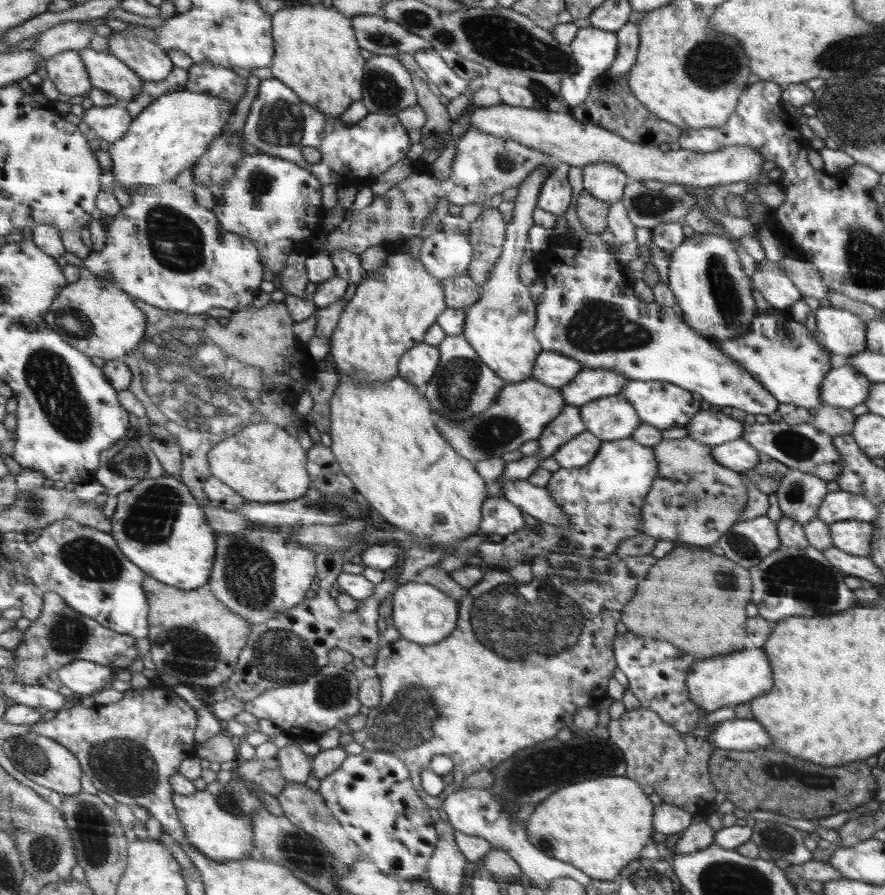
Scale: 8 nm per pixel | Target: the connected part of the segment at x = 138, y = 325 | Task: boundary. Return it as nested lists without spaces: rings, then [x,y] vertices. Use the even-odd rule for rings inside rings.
[[[72,252],[64,254],[62,261],[65,265],[78,266],[83,273],[81,280],[70,283],[54,302],[47,316],[50,328],[61,333],[74,348],[106,361],[124,359],[131,351],[137,350],[150,335],[148,313],[136,304],[135,297],[118,283],[97,276],[84,265],[84,259]]]

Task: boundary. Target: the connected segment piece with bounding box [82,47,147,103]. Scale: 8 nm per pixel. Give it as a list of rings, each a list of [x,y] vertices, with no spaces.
[[[91,47],[82,49],[82,57],[88,65],[95,88],[116,94],[122,103],[136,100],[142,94],[147,80],[125,60],[112,52],[98,52]]]

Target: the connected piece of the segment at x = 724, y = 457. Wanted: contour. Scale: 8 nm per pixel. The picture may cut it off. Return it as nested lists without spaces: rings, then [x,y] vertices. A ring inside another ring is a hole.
[[[742,437],[714,447],[713,456],[714,459],[718,460],[718,463],[726,468],[734,469],[736,472],[750,470],[760,460],[760,457],[758,457],[760,452]]]

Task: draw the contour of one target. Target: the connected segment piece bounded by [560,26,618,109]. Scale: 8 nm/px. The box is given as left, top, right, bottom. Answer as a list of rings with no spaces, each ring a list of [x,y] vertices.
[[[592,26],[580,28],[576,38],[570,42],[570,48],[577,64],[577,71],[562,79],[560,96],[567,103],[567,107],[576,108],[580,106],[590,94],[590,88],[594,82],[608,71],[618,55],[618,36],[615,32],[608,32]]]

